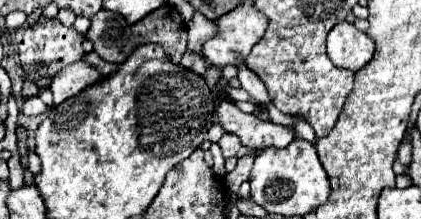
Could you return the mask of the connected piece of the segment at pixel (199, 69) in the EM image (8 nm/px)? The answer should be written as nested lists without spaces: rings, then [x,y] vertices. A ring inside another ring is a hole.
[[[189,50],[183,54],[183,60],[181,60],[181,66],[189,68],[189,70],[195,70],[197,74],[205,74],[207,70],[207,64],[205,64],[205,58],[201,54],[189,54]]]

